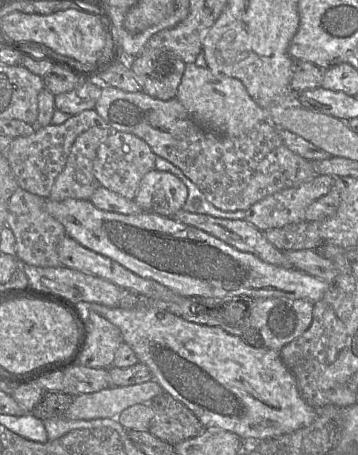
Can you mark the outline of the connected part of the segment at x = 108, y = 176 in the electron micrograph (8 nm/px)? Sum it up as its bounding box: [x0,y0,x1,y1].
[93,132,157,200]

